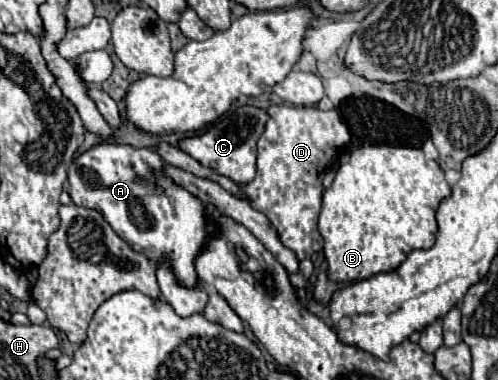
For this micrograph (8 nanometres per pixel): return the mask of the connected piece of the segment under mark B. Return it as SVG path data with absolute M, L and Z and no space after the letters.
M360 146L344 153L330 187L324 189L318 230L324 241L323 252L332 282L366 280L380 272L396 270L404 258L418 248L430 248L436 234L436 208L450 194L436 160L426 160L420 148L408 146Z

